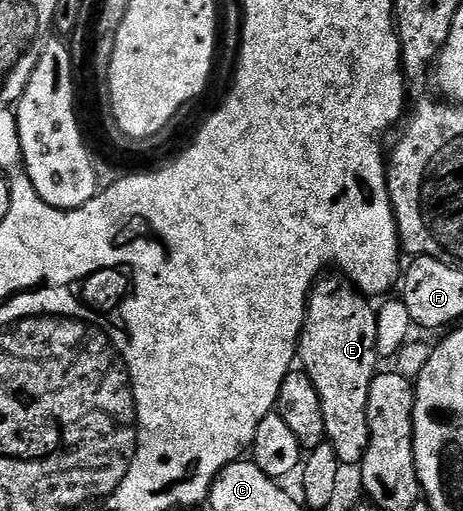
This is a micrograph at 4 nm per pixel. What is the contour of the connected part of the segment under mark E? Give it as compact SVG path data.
M319 278L306 300L306 320L302 326L302 335L298 338L297 358L300 360L301 370L306 371L308 377L316 387L320 397L320 406L324 415L325 442L331 443L336 449L339 464L357 468L362 462L364 453L370 448L370 434L368 433L368 389L372 389L374 376L379 374L380 360L376 349L376 317L375 304L363 295L349 279Z

